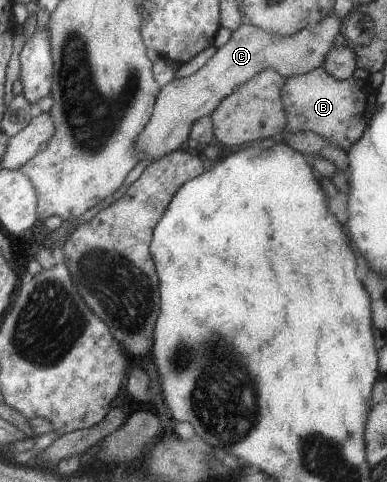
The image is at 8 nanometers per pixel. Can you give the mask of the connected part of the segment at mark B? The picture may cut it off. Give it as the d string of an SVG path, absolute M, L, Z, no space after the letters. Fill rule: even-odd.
M322 66L313 68L303 75L292 75L286 78L282 86L281 101L286 114L287 124L284 132L296 133L300 130L311 130L332 145L346 150L350 149L364 132L368 122L368 108L348 108L346 102L364 102L364 94L360 90L360 83L350 75L346 82L336 82Z

